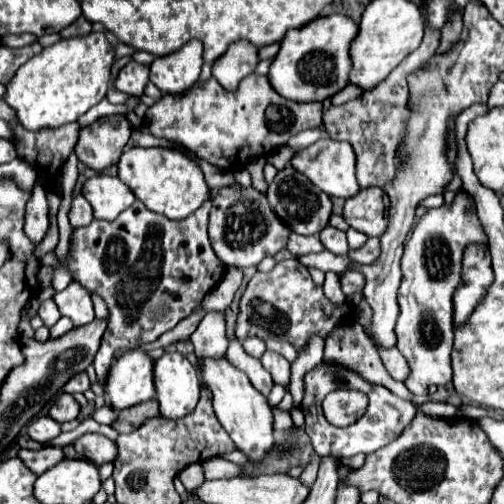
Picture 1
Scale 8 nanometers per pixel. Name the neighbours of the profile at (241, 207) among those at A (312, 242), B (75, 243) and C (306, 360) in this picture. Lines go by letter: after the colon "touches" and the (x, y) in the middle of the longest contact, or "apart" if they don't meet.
A: touches (286, 240)
B: touches (210, 240)
C: apart

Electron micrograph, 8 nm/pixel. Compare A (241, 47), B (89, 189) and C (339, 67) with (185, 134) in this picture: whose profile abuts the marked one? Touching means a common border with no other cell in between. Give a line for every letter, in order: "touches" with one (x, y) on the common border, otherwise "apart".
A: touches (229, 89)
B: apart
C: touches (287, 97)

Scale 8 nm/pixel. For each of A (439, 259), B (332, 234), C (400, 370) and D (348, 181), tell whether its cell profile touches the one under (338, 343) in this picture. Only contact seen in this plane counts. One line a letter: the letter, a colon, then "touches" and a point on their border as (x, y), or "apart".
A: touches (408, 388)
B: apart
C: touches (386, 369)
D: apart

